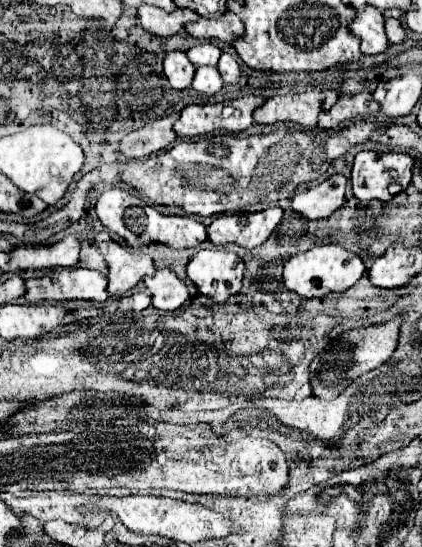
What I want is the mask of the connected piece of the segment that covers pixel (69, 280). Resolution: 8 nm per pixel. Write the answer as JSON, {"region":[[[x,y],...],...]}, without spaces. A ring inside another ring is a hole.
{"region":[[[54,269],[46,277],[26,281],[26,301],[98,301],[104,303],[110,295],[106,291],[106,277],[90,269]]]}

